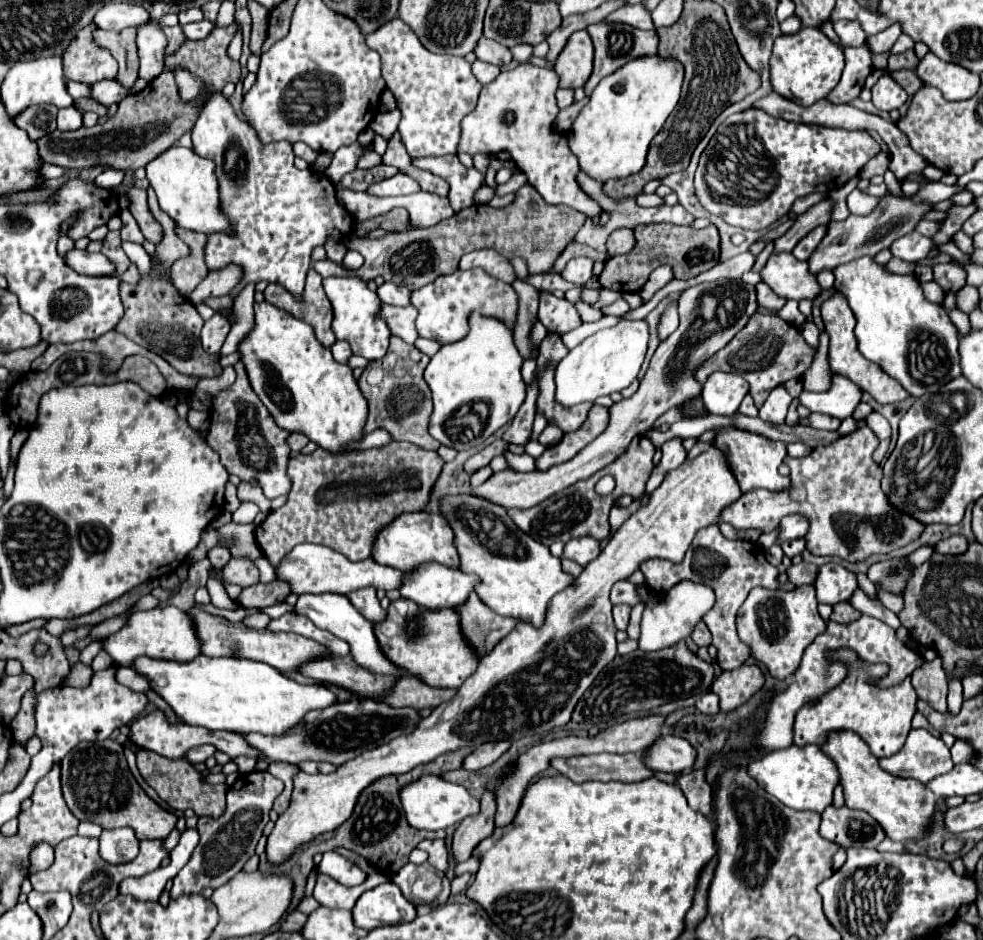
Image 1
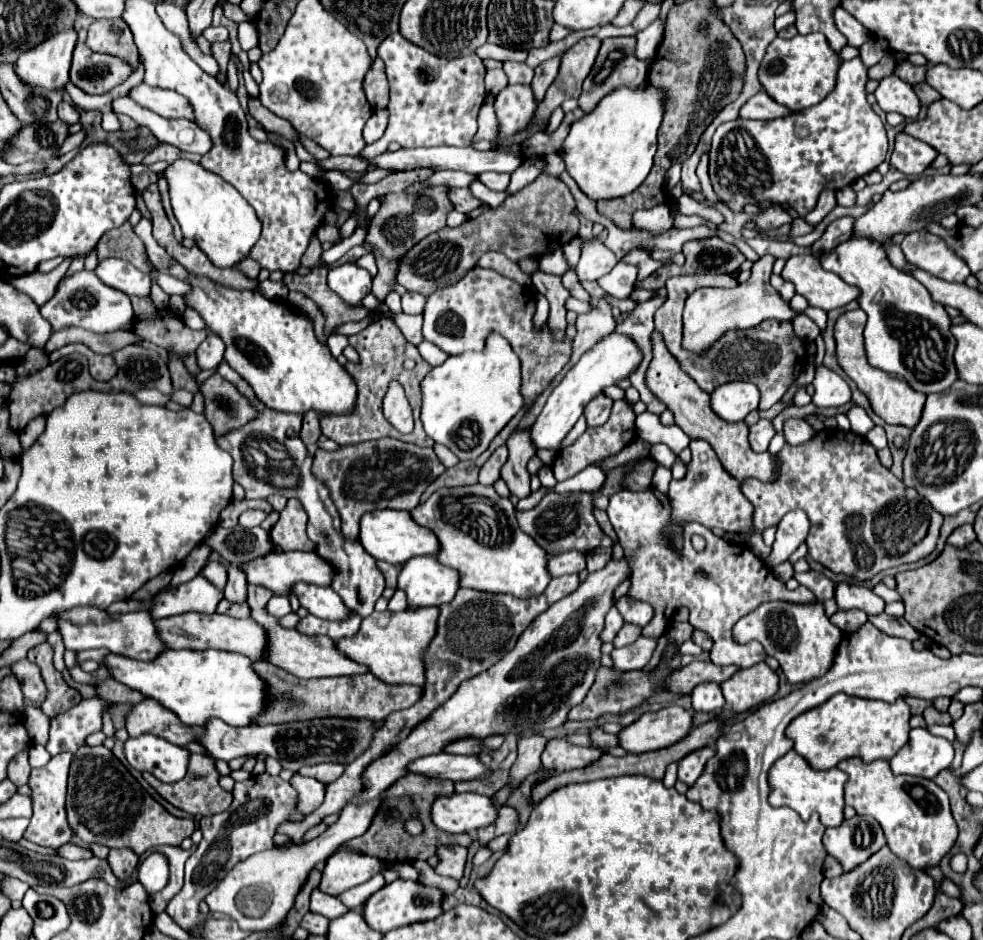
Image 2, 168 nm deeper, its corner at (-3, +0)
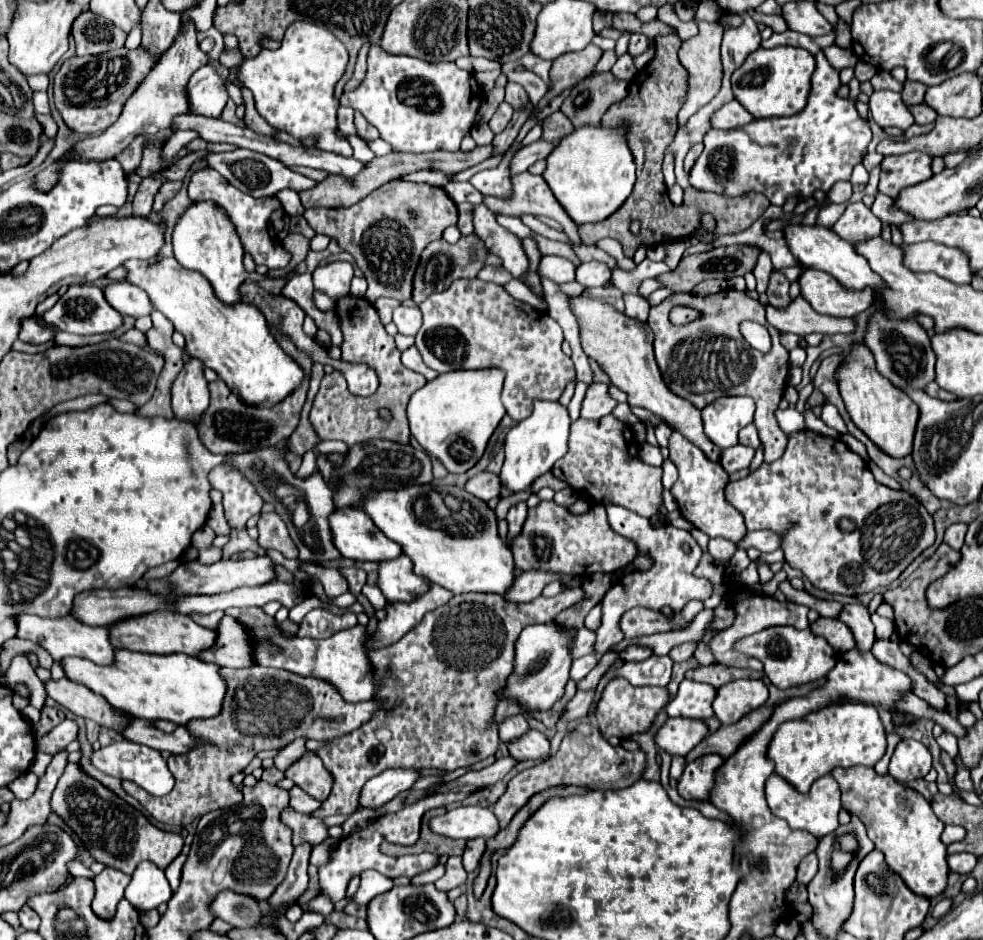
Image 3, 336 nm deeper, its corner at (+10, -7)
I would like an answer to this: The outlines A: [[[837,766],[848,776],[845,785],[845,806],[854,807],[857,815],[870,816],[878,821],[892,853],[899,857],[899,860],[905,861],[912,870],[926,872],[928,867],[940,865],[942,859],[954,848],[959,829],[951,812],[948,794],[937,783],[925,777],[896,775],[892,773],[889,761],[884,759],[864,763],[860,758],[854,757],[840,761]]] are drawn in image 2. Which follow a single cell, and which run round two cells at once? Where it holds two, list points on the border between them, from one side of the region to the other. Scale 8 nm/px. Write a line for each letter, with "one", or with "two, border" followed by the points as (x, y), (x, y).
A: one

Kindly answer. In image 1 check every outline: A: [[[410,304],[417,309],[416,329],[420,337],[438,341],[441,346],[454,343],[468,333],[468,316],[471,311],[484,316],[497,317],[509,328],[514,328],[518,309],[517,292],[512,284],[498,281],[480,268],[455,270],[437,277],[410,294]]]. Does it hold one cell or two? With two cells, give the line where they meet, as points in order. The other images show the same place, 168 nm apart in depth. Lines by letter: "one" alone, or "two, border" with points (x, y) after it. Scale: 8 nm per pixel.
A: one

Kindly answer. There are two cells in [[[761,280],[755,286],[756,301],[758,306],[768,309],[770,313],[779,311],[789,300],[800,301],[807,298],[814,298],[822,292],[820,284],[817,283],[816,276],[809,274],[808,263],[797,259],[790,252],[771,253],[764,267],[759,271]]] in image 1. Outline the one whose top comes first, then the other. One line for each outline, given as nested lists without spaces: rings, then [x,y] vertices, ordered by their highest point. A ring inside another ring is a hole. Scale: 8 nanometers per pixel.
[[[790,252],[771,253],[759,273],[761,280],[775,295],[784,299],[814,300],[822,292],[816,276],[809,274],[808,263],[795,258]]]
[[[763,280],[754,286],[756,289],[756,301],[758,306],[768,309],[770,313],[779,311],[787,302],[787,299],[775,295],[775,292],[773,292],[769,285],[764,283]]]

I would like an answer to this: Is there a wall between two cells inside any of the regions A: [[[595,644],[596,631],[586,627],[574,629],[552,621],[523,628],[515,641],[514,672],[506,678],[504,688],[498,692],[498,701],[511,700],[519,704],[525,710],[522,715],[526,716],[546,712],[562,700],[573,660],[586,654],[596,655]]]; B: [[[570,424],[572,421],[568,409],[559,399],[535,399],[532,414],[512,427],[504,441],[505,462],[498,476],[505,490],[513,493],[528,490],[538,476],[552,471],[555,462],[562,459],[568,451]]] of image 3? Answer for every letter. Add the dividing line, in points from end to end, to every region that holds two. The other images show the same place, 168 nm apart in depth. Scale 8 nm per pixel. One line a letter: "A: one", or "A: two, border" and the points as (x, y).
A: two, border (576, 629), (574, 641), (570, 647), (570, 653), (574, 658)
B: one

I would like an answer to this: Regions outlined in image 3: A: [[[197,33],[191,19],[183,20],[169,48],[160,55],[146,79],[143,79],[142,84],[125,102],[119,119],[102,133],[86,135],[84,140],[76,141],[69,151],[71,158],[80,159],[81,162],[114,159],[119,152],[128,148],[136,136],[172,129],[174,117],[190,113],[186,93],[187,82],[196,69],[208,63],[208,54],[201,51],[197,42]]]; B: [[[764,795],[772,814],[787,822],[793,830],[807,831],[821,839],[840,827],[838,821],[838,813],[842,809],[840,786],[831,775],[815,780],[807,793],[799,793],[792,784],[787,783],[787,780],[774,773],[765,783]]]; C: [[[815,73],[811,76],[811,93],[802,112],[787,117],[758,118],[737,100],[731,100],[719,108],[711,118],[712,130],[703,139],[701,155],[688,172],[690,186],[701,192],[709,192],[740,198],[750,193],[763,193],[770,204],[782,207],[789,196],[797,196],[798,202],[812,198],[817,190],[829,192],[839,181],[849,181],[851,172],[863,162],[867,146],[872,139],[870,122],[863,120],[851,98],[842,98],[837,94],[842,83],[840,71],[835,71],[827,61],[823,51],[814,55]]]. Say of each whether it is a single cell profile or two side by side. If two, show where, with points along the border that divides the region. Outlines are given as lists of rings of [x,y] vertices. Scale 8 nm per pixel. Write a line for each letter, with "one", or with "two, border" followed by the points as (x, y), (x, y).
A: one
B: one
C: two, border (755, 119), (752, 119), (745, 125), (729, 129), (712, 129)

